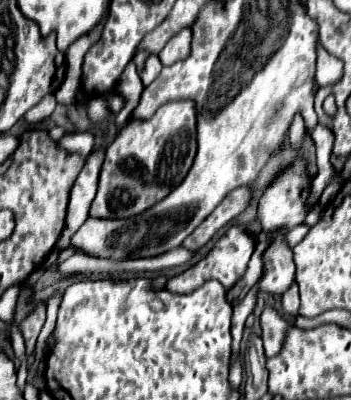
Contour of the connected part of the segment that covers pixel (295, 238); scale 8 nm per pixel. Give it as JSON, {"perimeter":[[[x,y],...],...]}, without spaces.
{"perimeter":[[[298,225],[298,227],[290,229],[290,231],[288,231],[288,235],[284,237],[286,245],[288,245],[288,247],[294,247],[298,241],[302,241],[302,239],[304,239],[304,235],[308,233],[308,229],[310,229],[310,227],[306,227],[306,225]]]}

